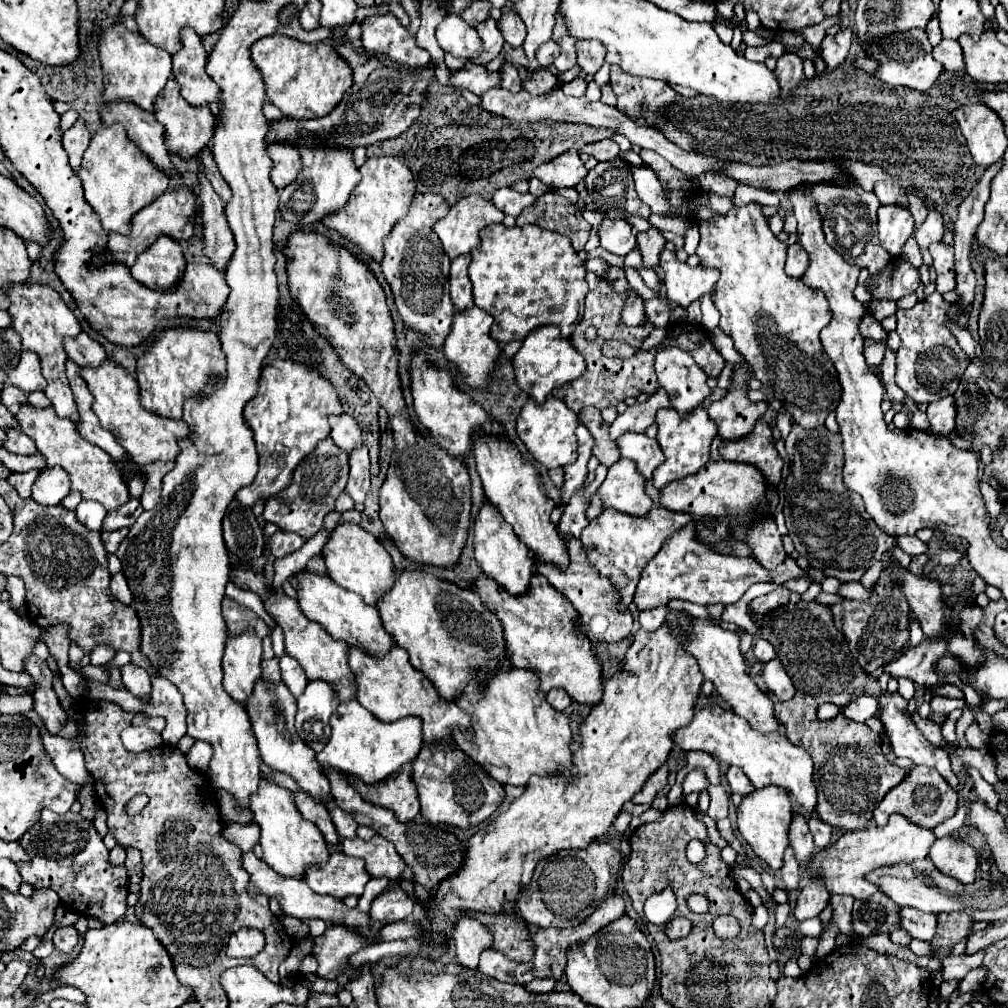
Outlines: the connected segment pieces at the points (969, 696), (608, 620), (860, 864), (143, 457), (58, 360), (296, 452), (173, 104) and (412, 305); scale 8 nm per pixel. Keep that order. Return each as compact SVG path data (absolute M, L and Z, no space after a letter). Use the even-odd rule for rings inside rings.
M928 638L928 640L922 640L918 646L908 648L896 662L888 664L884 668L884 672L888 672L894 678L902 678L902 676L910 678L920 686L924 686L924 684L942 684L942 682L954 684L954 686L964 690L964 699L967 704L980 706L982 697L971 686L966 686L956 674L940 676L934 670L936 662L942 656L946 656L946 642L930 642L930 638Z
M570 538L566 542L566 546L568 546L568 554L570 554L570 566L566 570L558 570L554 566L542 564L542 566L538 566L538 572L542 576L546 576L550 580L550 584L574 604L574 608L580 614L580 624L582 624L584 632L590 636L590 640L594 640L594 642L608 642L608 644L624 640L630 634L630 630L632 630L634 618L632 618L630 610L626 610L626 612L618 610L618 604L622 602L620 592L614 588L610 578L602 576L590 564L590 560L586 556L586 550L584 550L580 540Z
M892 814L886 826L874 826L864 830L846 832L826 850L814 854L814 860L808 862L808 874L820 874L826 882L830 894L850 894L858 900L870 898L874 892L880 892L878 886L866 882L866 874L882 868L896 866L896 862L914 862L928 858L930 846L936 842L934 830L926 830L924 826L914 826L914 822L906 820L902 814Z
M108 360L96 370L82 368L82 378L86 380L86 384L94 396L92 410L100 418L102 428L112 432L112 436L128 452L132 462L136 462L138 466L146 466L150 462L168 462L168 460L174 462L178 458L178 454L180 454L178 442L190 434L190 428L182 420L158 418L156 414L146 412L140 406L140 388L138 388L134 376L126 374L124 368L120 368Z
M12 284L8 288L10 294L10 308L8 312L12 314L12 328L20 334L22 338L22 346L36 352L40 356L42 362L42 374L48 380L46 386L46 396L52 402L52 408L56 410L58 416L70 418L76 428L80 426L80 416L78 416L78 408L66 378L66 362L68 362L68 354L64 350L64 338L76 338L82 328L78 318L72 314L72 310L66 306L66 302L60 298L60 294L48 286L28 286L28 284Z
M274 360L262 370L258 384L258 394L244 406L244 420L254 432L260 468L254 482L236 494L238 502L250 508L260 500L264 502L266 498L280 494L290 484L294 466L298 466L322 438L330 436L328 416L342 414L342 404L330 382L292 360Z
M170 78L164 92L156 100L156 118L158 118L158 122L162 122L166 126L166 146L170 150L170 154L176 154L184 160L198 156L198 152L210 144L212 132L214 132L214 122L216 122L210 108L190 106L180 96L180 90L178 90L178 84L174 82L174 78Z
M416 194L406 218L402 218L384 242L384 258L380 262L382 272L392 288L394 302L402 322L416 330L426 344L424 350L440 350L446 336L452 330L454 306L448 294L448 270L450 258L444 254L438 236L434 234L434 222L448 214L448 202L438 194Z

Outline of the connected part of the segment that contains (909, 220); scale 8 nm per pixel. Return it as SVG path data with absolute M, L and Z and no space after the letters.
M880 206L878 208L878 238L880 238L880 246L886 248L890 256L900 256L902 246L912 234L914 234L914 218L906 208L902 206Z

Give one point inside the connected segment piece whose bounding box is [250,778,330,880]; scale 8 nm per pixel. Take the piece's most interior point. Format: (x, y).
(291, 845)

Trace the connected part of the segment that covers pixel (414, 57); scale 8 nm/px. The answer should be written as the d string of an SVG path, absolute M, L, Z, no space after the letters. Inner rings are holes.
M374 14L362 20L362 44L398 64L416 68L430 64L430 54L416 44L416 36L392 14Z

